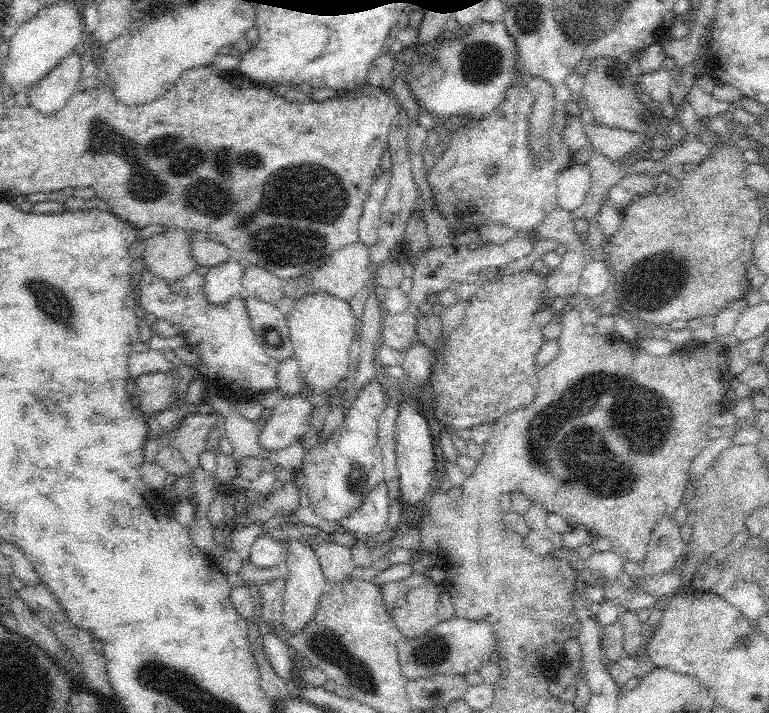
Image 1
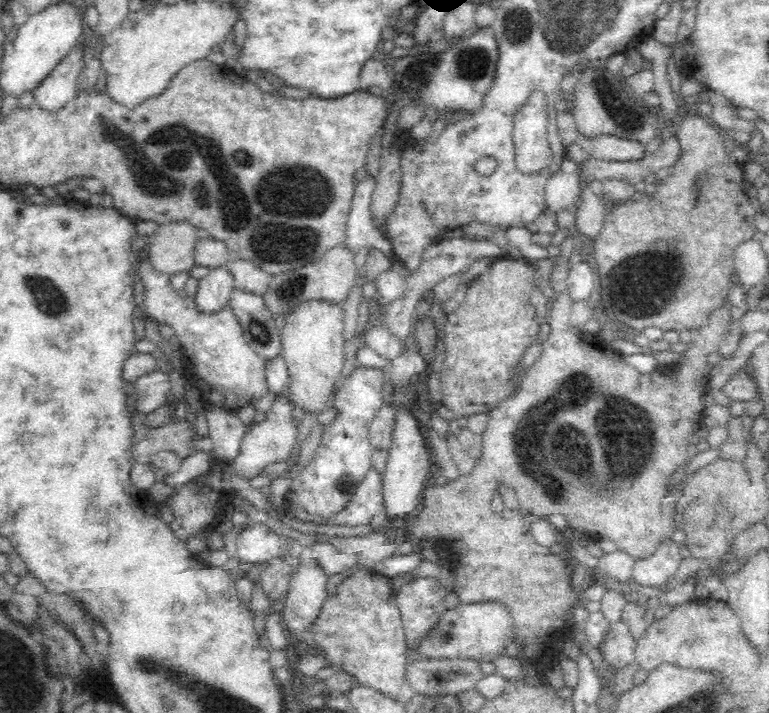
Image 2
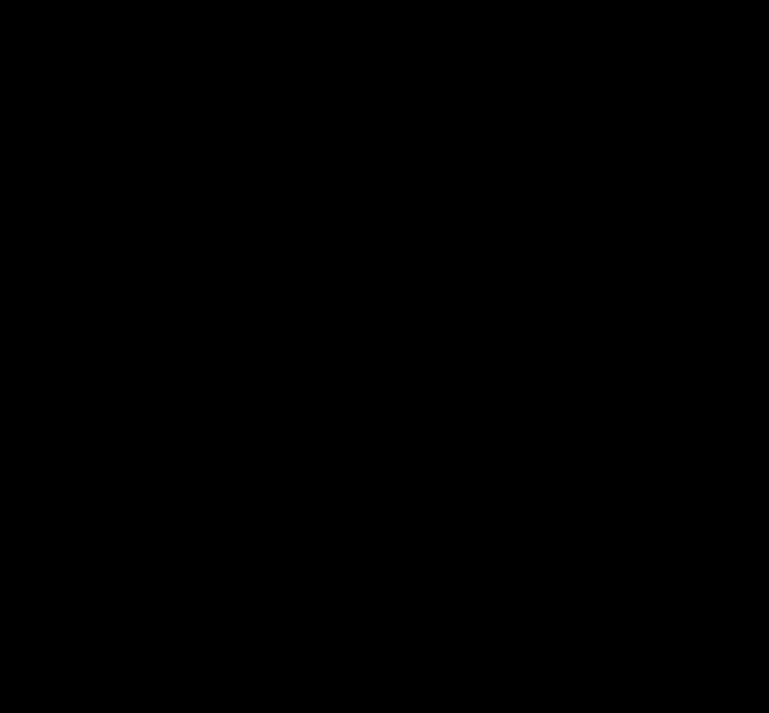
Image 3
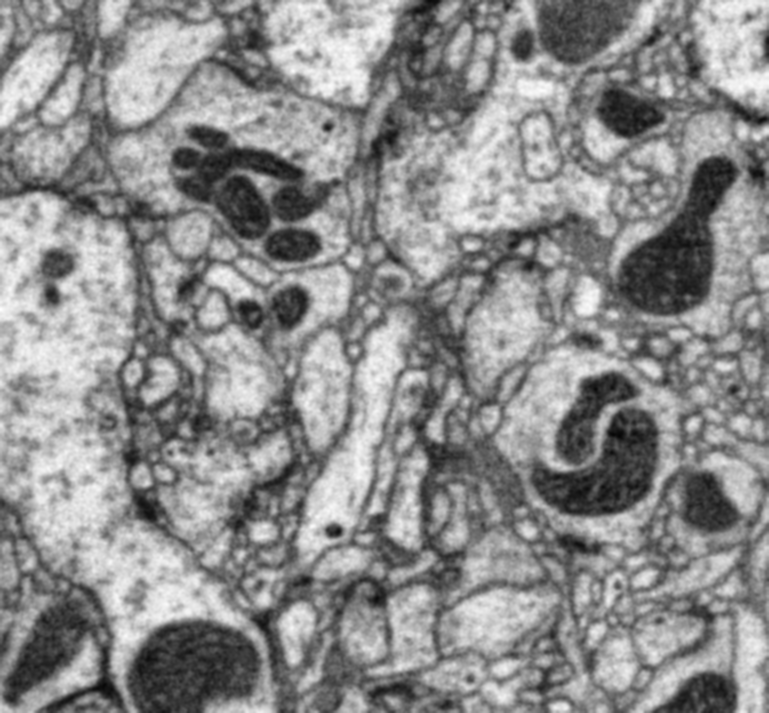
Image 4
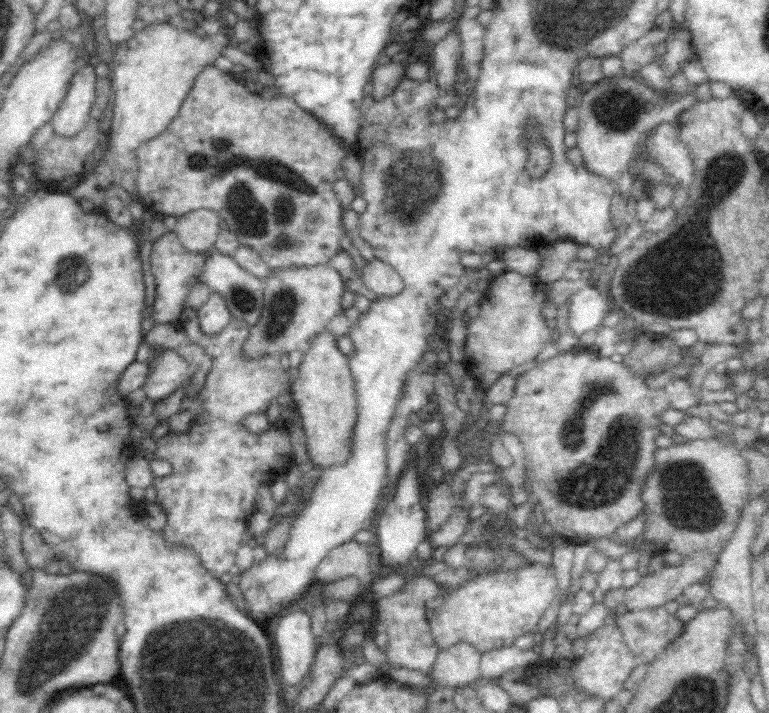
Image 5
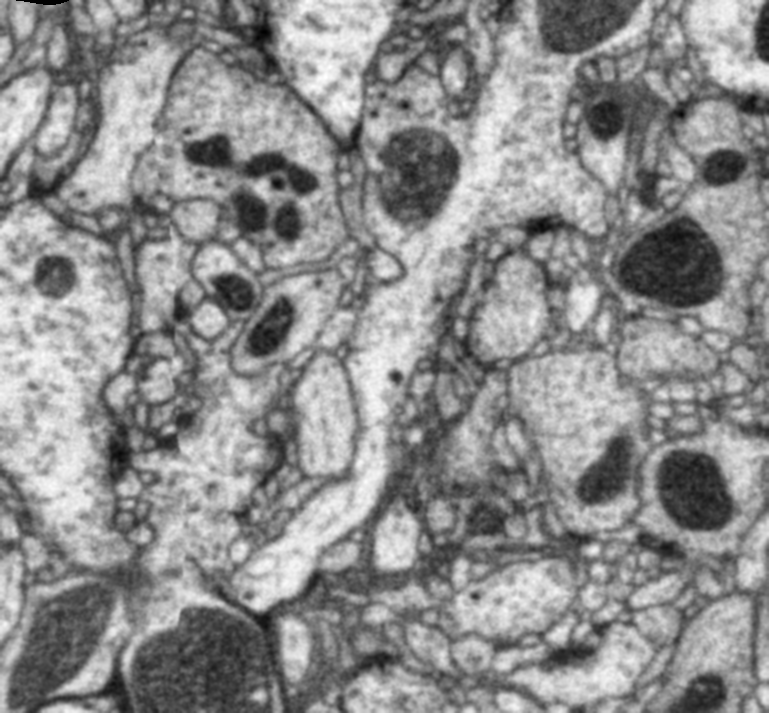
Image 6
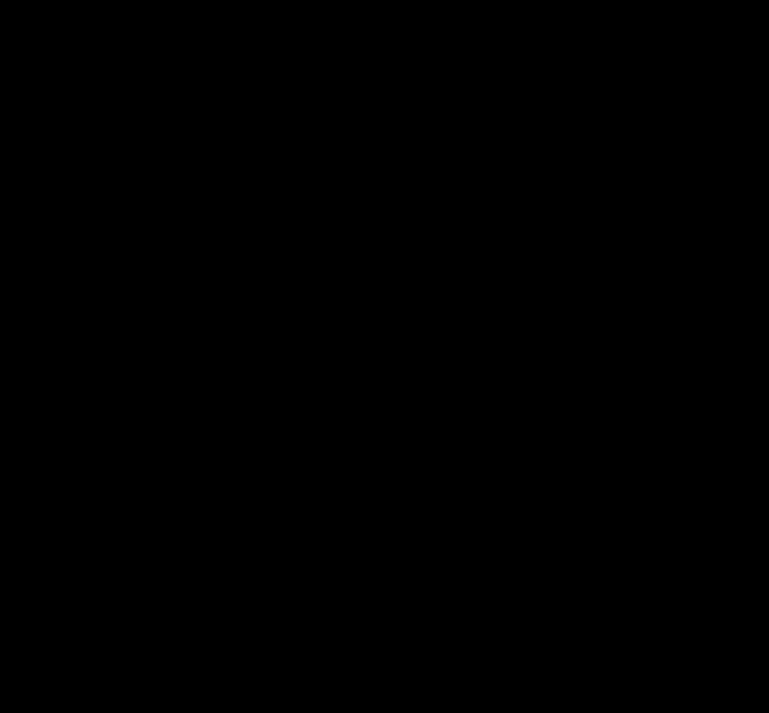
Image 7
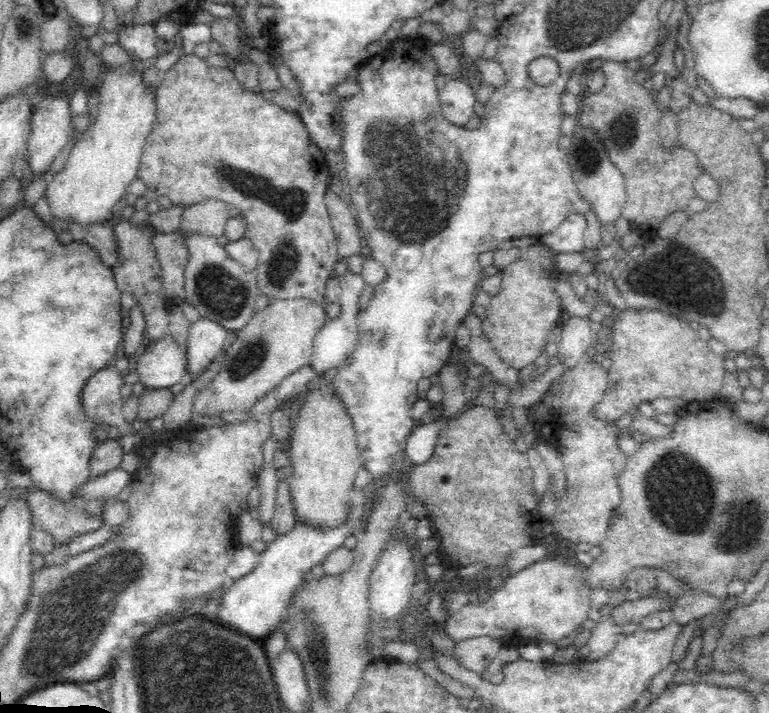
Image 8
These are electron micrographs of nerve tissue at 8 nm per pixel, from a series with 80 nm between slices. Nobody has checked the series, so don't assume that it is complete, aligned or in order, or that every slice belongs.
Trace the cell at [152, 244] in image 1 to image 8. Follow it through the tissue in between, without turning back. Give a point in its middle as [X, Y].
[209, 218]

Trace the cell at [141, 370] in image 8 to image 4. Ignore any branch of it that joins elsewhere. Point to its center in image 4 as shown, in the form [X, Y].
[163, 380]

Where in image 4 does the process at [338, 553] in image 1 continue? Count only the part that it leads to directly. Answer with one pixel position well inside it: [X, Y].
[340, 561]

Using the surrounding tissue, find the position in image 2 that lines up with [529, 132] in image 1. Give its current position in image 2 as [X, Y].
[520, 130]

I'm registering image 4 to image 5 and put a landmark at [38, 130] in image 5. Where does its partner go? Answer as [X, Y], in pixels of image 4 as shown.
[22, 129]

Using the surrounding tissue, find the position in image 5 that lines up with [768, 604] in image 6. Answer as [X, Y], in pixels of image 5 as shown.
[756, 611]

